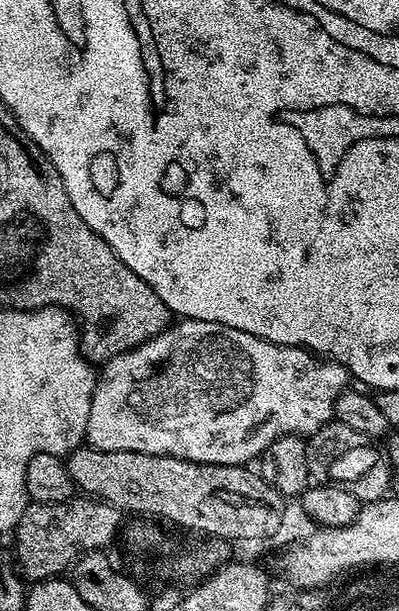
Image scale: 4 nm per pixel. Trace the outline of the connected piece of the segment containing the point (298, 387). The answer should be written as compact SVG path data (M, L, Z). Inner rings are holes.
M198 319L177 320L157 337L103 362L101 369L90 419L86 419L84 440L91 448L166 455L199 465L247 466L279 437L319 432L333 420L336 400L350 385L348 369L337 361L321 359L298 345L270 343L258 335Z

